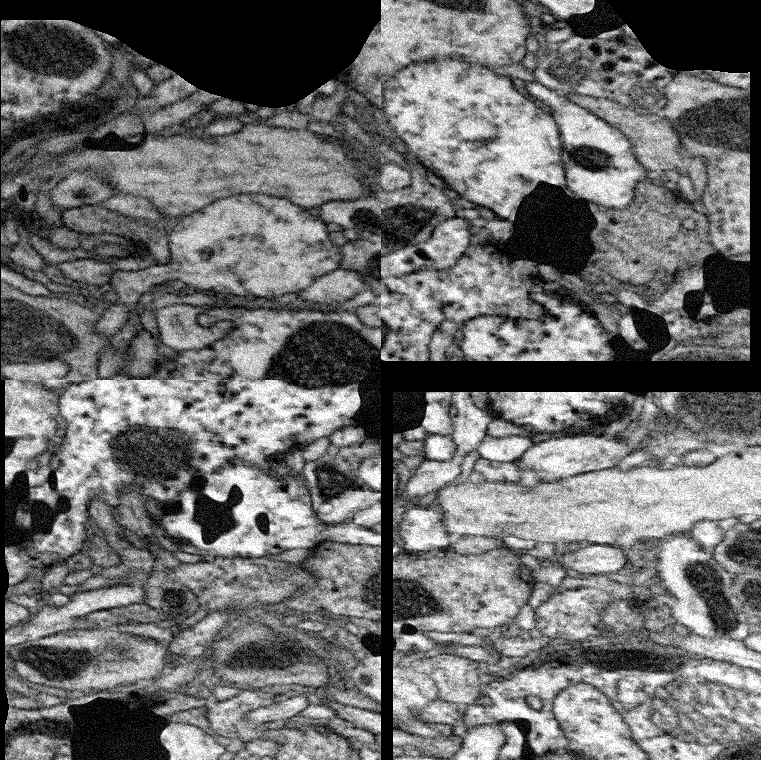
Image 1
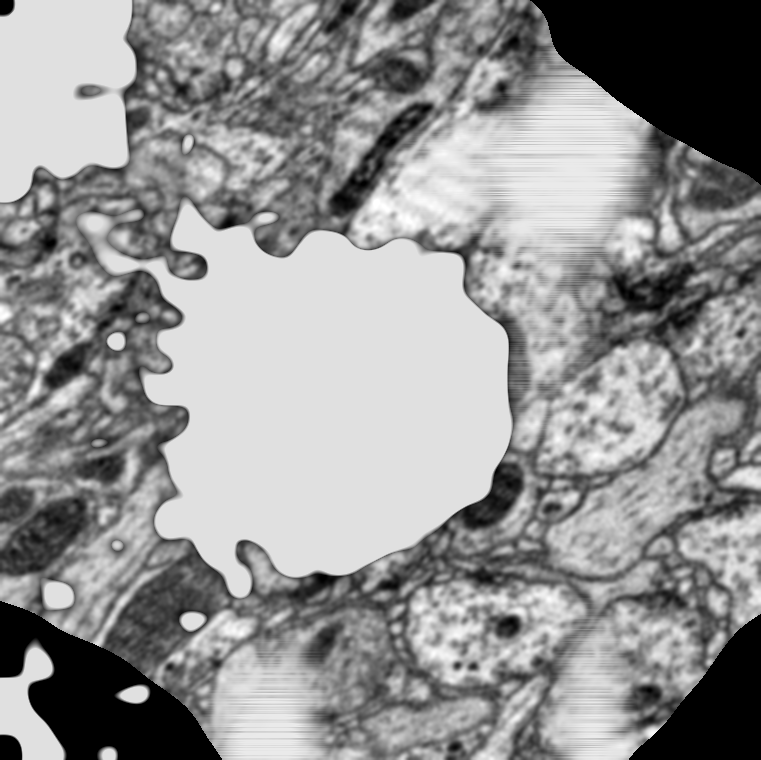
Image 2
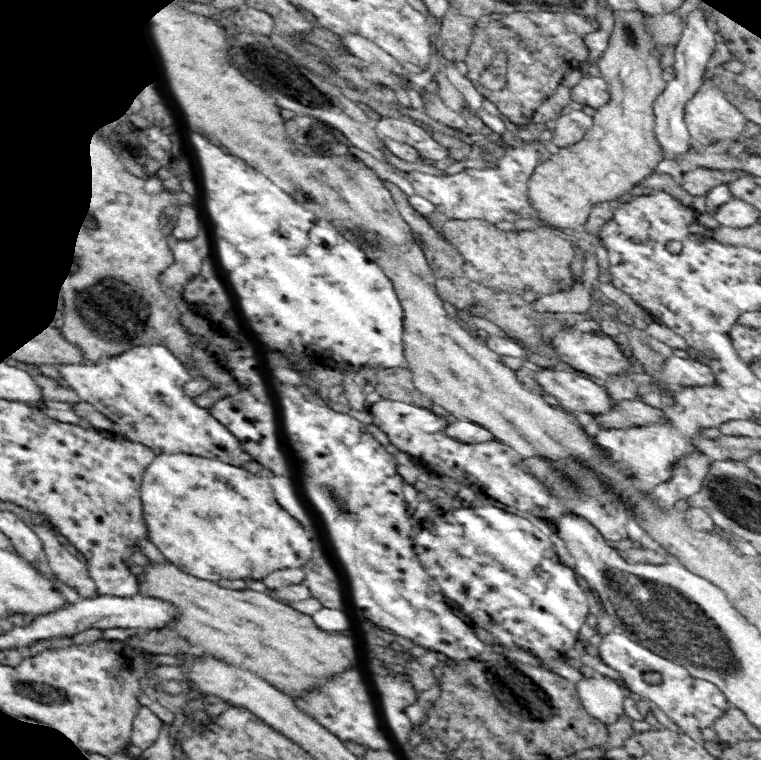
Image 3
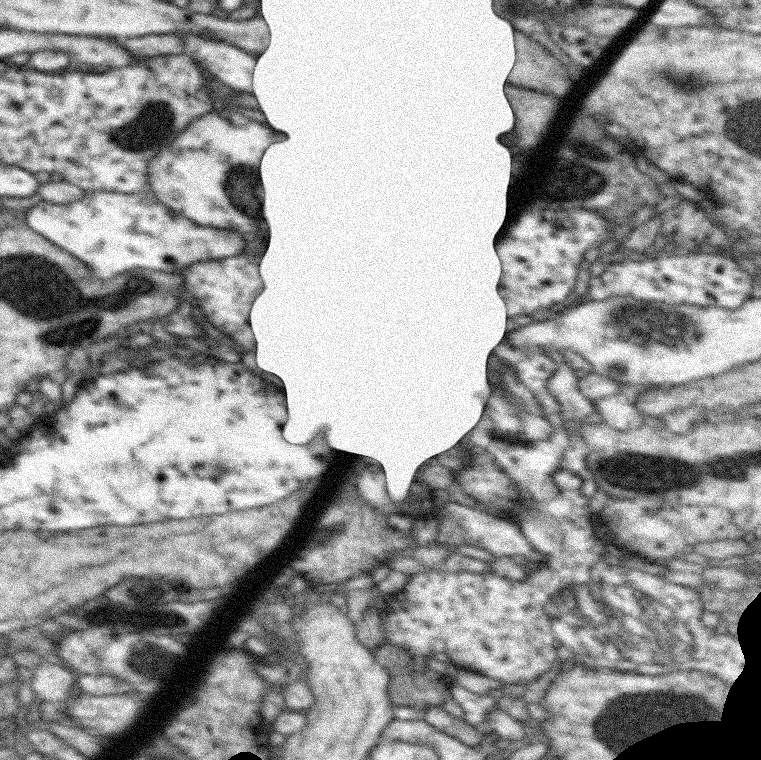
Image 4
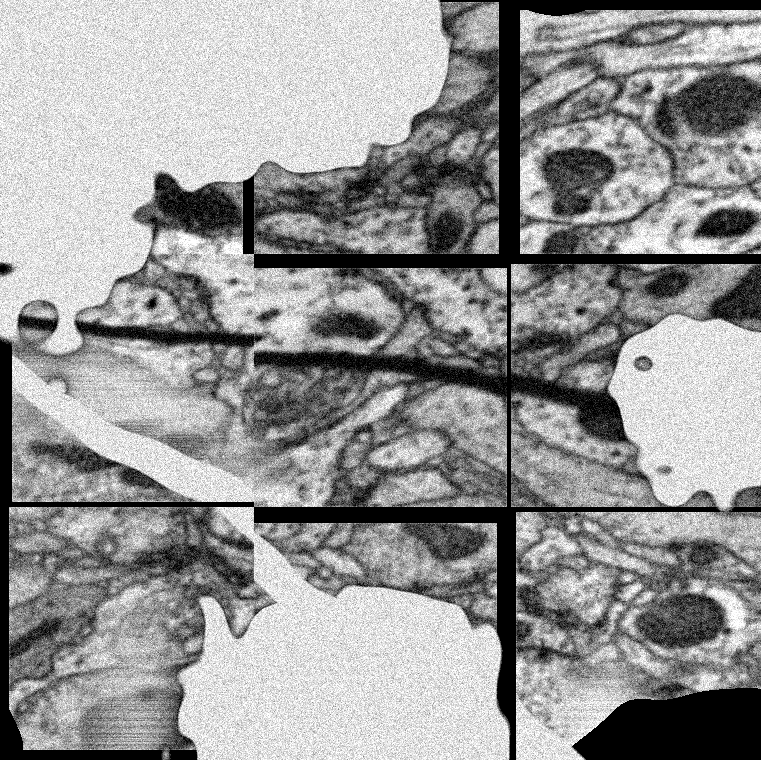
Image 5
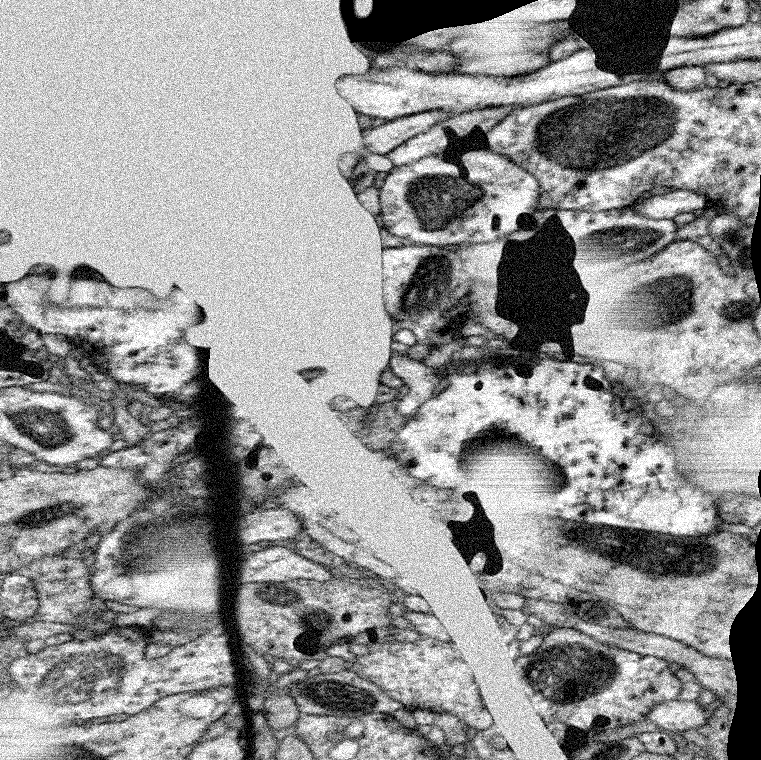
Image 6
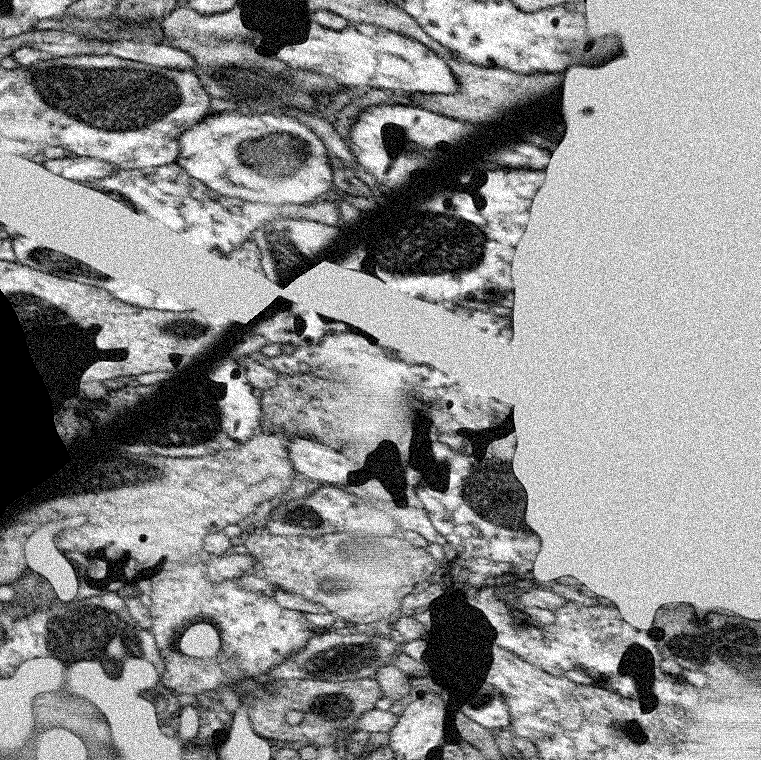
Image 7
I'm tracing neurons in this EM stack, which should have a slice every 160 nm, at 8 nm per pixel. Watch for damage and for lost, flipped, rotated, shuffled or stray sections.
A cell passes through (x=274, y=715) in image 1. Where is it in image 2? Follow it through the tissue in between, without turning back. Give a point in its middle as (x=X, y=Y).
(x=286, y=32)

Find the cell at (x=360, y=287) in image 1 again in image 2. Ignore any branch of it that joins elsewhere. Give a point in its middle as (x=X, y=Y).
(x=523, y=431)

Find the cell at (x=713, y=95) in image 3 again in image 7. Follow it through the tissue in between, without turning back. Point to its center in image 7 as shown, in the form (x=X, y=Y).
(x=416, y=736)

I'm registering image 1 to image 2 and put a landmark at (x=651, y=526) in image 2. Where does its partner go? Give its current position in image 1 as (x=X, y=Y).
(x=312, y=139)

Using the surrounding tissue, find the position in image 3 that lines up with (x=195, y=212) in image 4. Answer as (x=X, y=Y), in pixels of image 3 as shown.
(x=207, y=466)

